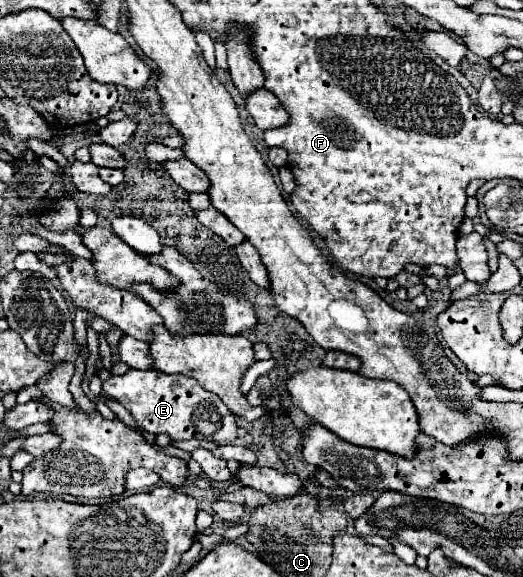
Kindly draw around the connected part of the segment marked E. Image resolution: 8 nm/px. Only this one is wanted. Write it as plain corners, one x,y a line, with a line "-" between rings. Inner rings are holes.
128,369
124,375
112,375
104,381
104,393
118,403
122,403
136,423
152,433
168,433
174,441
184,439
208,439
218,445
230,445
236,441
236,415
228,411
224,401
204,389
196,379
186,375
168,375
160,371
140,371

